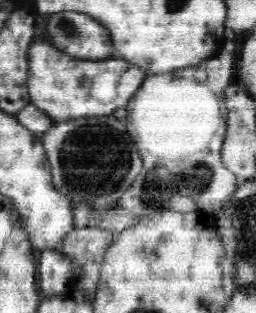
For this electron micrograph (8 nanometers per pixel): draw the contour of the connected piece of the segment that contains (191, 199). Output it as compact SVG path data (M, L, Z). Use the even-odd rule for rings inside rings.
M230 41L226 43L226 49L221 48L214 57L203 60L190 69L176 69L176 71L152 75L144 81L144 85L139 86L134 97L125 106L127 117L124 125L127 126L127 132L143 159L142 171L127 189L125 196L118 199L116 207L108 209L106 213L102 213L102 210L90 209L85 202L72 201L75 228L98 226L117 236L123 230L137 225L141 218L154 212L161 212L163 209L181 213L204 212L211 216L227 209L231 194L238 189L236 176L221 160L221 149L228 129L228 108L224 103L225 89L230 85L234 75L235 53L236 41L234 45Z

